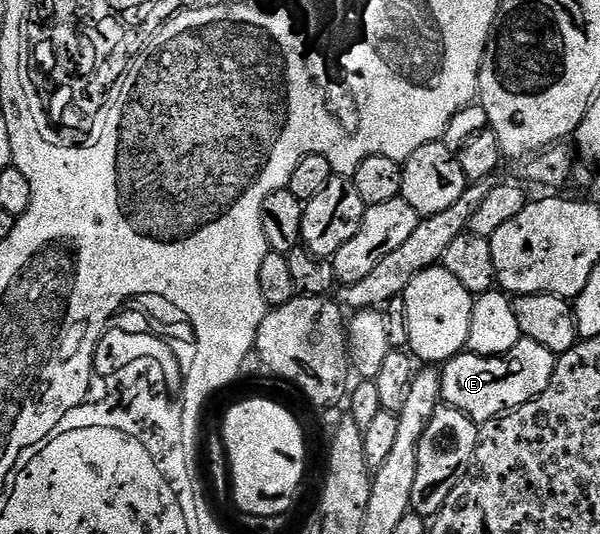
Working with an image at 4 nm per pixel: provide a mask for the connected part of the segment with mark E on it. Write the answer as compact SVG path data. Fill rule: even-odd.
M521 337L508 354L500 358L483 358L471 352L461 352L440 370L440 397L473 422L483 424L499 418L534 401L550 384L554 376L557 355L551 354L542 344Z

